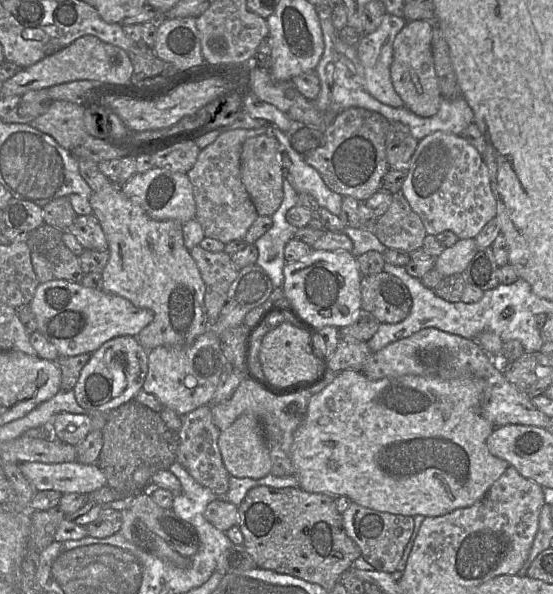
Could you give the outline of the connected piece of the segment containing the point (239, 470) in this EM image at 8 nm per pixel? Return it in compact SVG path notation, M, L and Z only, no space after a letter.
M243 413L227 429L221 431L218 446L223 464L233 477L260 479L271 471L272 464L262 425L251 413Z

